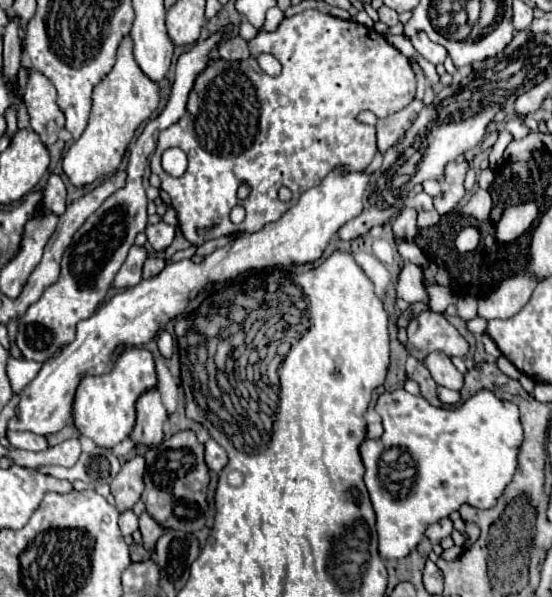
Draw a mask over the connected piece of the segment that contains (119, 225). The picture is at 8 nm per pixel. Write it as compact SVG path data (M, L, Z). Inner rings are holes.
M216 34L204 42L198 42L192 46L192 50L184 52L178 58L176 64L176 80L172 84L172 94L168 98L166 108L146 124L142 134L138 136L136 144L130 150L130 160L128 160L128 178L126 186L118 192L114 192L84 224L82 228L74 234L72 244L66 248L64 258L62 258L62 274L56 284L46 288L42 298L34 302L26 314L18 320L18 336L16 344L18 350L22 352L24 360L36 360L36 362L46 362L56 348L70 344L76 334L76 324L80 320L86 320L94 314L98 304L104 300L118 268L126 260L126 254L130 246L134 244L134 238L138 232L146 228L146 182L150 174L150 156L156 150L156 140L162 130L172 126L174 122L180 120L180 116L186 112L186 100L188 92L192 90L192 84L196 76L206 68L208 64L208 54L218 46L222 34Z

